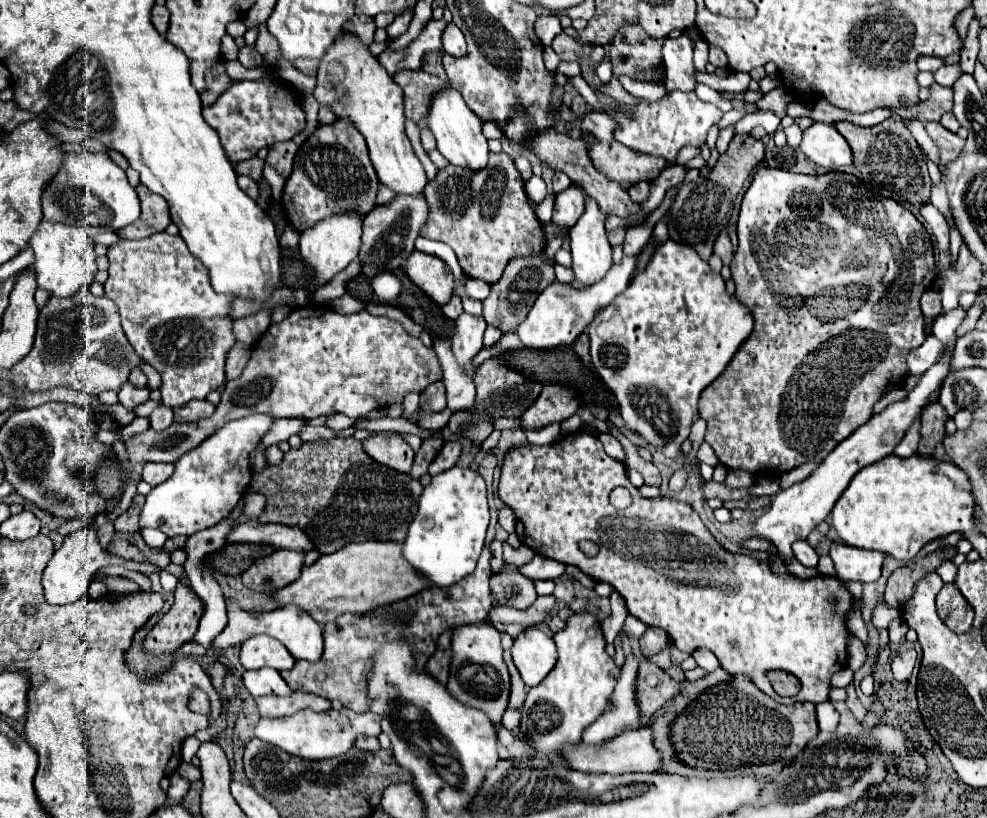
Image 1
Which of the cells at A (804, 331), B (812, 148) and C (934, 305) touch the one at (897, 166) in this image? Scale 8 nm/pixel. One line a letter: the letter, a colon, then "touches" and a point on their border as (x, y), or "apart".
A: touches (879, 193)
B: touches (845, 140)
C: apart

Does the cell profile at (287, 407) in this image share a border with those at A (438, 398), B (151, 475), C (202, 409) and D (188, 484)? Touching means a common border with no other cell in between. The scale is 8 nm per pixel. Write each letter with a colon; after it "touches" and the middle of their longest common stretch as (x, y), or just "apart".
A: touches (430, 384)
B: touches (160, 461)
C: touches (202, 418)
D: touches (221, 428)

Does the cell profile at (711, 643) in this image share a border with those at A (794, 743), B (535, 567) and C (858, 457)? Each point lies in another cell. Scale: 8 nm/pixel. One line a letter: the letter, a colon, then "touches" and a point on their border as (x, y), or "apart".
A: touches (757, 687)
B: touches (551, 558)
C: touches (805, 578)

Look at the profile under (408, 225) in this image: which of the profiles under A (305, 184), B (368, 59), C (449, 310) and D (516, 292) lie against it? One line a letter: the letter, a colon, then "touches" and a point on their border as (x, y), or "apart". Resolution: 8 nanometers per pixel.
A: touches (369, 211)
B: touches (409, 195)
C: apart
D: apart

